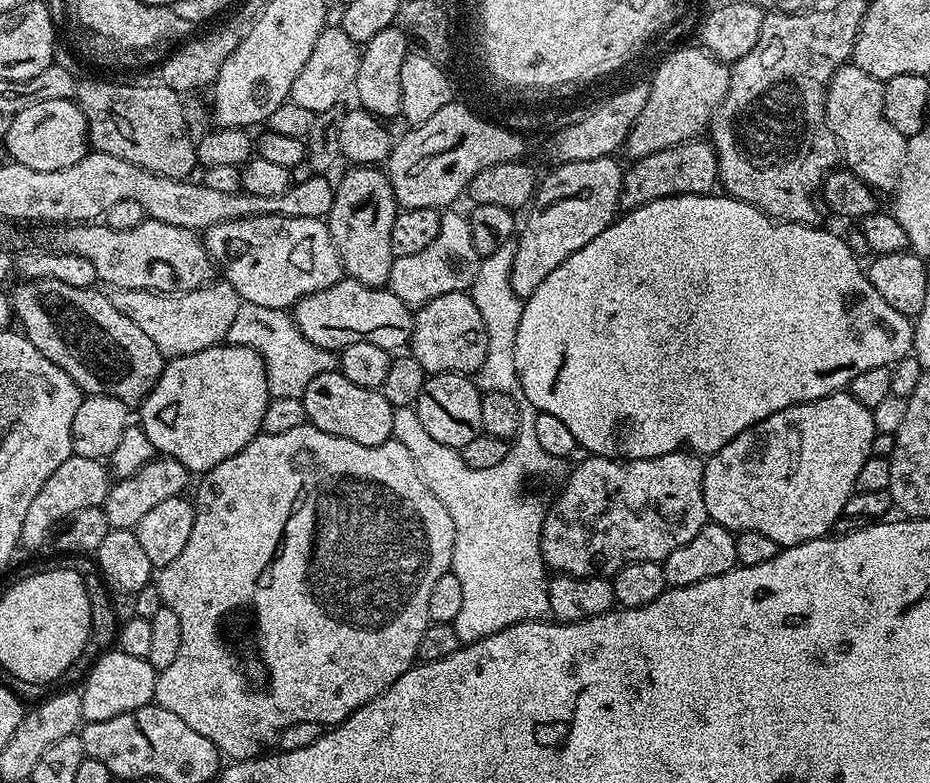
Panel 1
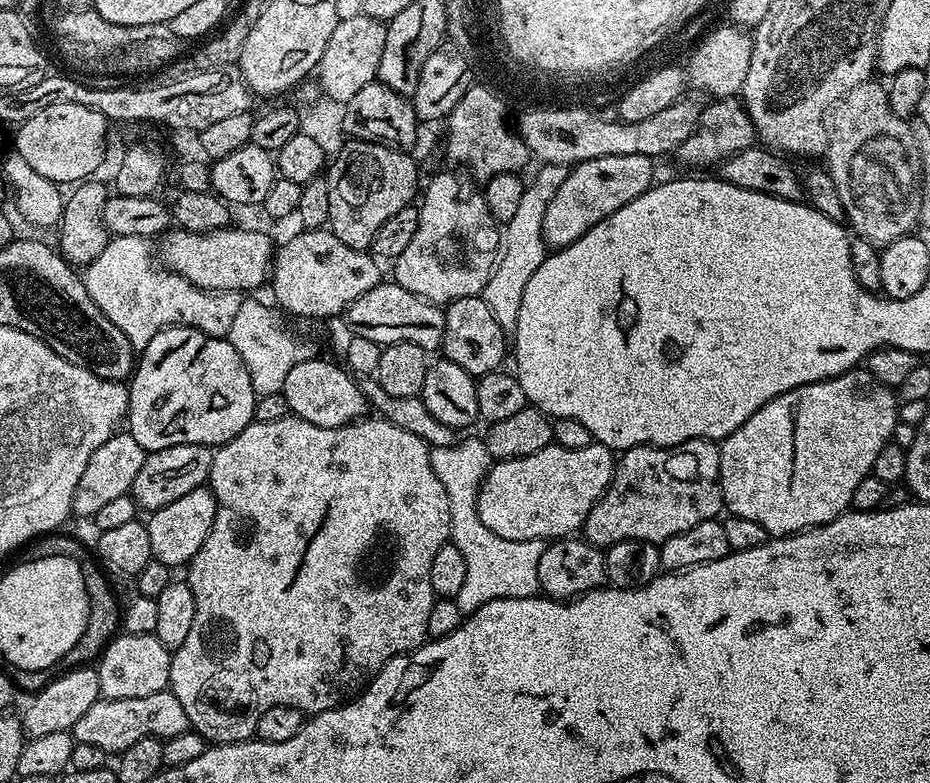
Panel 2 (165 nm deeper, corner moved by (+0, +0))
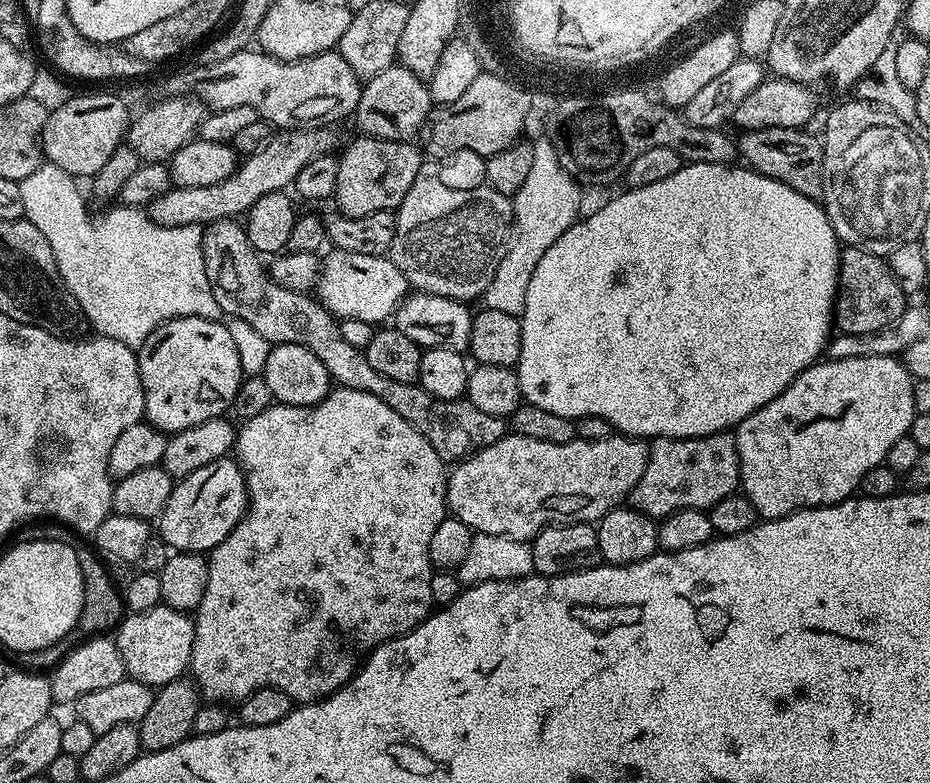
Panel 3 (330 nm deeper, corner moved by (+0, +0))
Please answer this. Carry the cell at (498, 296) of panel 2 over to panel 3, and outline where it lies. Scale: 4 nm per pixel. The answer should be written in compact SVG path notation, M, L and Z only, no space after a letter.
M541 138L531 141L534 150L534 163L526 182L522 182L522 190L511 197L512 227L514 235L508 245L502 262L498 262L498 270L485 290L482 297L483 307L490 310L503 310L506 314L523 316L526 310L526 289L530 287L530 277L538 267L542 254L566 234L571 224L576 223L580 212L581 185L558 162L558 154L554 150L551 140Z

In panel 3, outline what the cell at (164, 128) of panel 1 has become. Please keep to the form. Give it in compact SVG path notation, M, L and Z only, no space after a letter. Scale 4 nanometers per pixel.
M239 219L219 220L207 225L204 228L202 254L210 290L214 290L214 299L225 317L254 326L254 330L258 330L258 334L262 334L269 345L306 346L306 350L313 352L324 363L333 385L350 390L366 390L374 394L374 398L382 398L390 410L406 418L406 422L410 422L410 426L414 426L414 430L418 430L418 434L422 434L422 438L434 446L441 460L459 462L486 450L486 446L494 446L494 442L505 436L506 420L503 416L485 414L466 398L434 398L419 383L394 382L394 378L378 374L378 370L370 366L370 358L366 358L364 349L350 346L350 342L342 338L340 320L323 304L307 292L286 290L286 286L272 280L266 264L260 261L263 260L261 253L250 246L250 238Z

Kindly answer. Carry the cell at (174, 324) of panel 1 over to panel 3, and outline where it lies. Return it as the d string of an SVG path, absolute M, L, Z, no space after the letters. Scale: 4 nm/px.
M47 162L41 163L34 174L20 181L24 219L42 233L54 250L54 262L60 277L66 282L70 294L78 302L83 319L93 324L95 331L106 338L122 342L122 346L138 350L153 330L167 320L180 316L201 316L207 320L220 320L222 313L214 299L214 290L206 278L206 262L202 254L204 228L198 224L162 226L154 222L147 211L115 206L101 216L91 216L84 205L77 177Z

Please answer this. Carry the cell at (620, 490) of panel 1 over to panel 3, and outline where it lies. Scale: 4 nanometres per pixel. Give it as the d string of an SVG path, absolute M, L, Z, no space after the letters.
M731 431L691 438L657 436L648 444L648 465L627 503L642 514L663 518L678 510L707 510L739 488L740 459Z

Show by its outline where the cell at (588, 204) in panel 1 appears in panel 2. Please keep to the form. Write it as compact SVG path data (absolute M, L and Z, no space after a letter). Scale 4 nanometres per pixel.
M610 154L606 158L594 158L568 168L568 177L558 194L550 198L544 219L544 242L549 249L555 250L570 246L586 230L598 226L614 210L622 210L626 202L634 202L647 188L652 187L653 157L642 154Z

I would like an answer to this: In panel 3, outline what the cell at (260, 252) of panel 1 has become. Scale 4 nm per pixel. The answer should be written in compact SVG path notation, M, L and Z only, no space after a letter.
M333 247L331 251L328 257L323 257L320 265L319 303L340 320L358 318L358 322L383 325L387 321L384 319L387 316L389 319L405 296L409 295L410 285L402 270L398 270L388 256L350 254L338 247Z

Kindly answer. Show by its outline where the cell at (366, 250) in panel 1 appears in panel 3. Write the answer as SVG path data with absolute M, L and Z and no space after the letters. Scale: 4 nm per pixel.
M361 135L344 153L339 153L338 186L334 197L345 216L365 216L375 212L390 212L399 208L406 190L414 186L422 163L422 152L415 143L406 140L379 140Z

